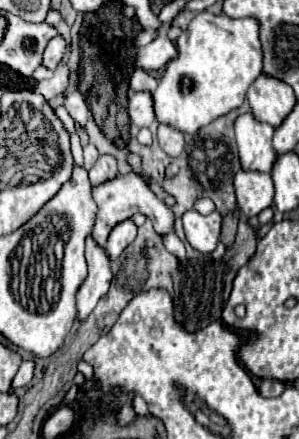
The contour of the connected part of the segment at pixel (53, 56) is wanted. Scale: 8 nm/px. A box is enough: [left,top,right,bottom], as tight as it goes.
[42,36,66,70]

